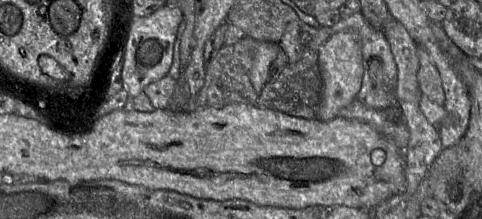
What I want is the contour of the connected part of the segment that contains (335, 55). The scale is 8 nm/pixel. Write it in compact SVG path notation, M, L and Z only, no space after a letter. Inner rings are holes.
M351 30L334 33L320 47L318 56L323 81L318 119L329 121L338 117L339 111L358 96L364 74L360 37Z

